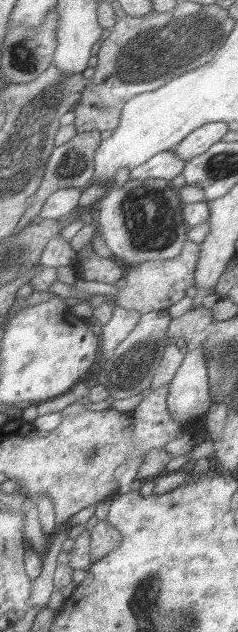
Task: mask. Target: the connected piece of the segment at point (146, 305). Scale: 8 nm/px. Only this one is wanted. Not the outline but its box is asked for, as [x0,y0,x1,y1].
[113,241,201,315]

